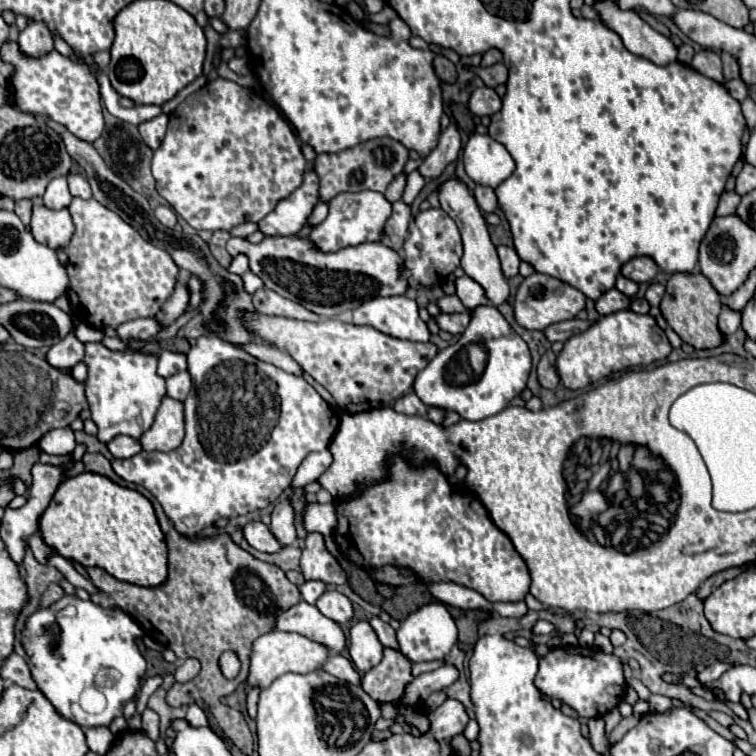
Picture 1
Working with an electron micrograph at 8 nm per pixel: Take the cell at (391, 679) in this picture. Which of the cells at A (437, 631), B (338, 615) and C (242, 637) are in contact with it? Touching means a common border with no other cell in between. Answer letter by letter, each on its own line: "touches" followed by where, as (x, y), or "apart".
A: touches (405, 656)
B: apart
C: apart

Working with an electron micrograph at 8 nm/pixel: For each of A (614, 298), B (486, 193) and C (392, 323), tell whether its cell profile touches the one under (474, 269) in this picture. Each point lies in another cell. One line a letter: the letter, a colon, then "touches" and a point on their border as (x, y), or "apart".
A: apart
B: touches (477, 204)
C: apart

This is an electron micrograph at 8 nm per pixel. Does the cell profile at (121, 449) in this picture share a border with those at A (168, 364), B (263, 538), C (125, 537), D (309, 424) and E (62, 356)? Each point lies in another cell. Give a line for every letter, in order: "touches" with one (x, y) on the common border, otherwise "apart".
A: apart
B: apart
C: apart
D: touches (129, 457)
E: apart

